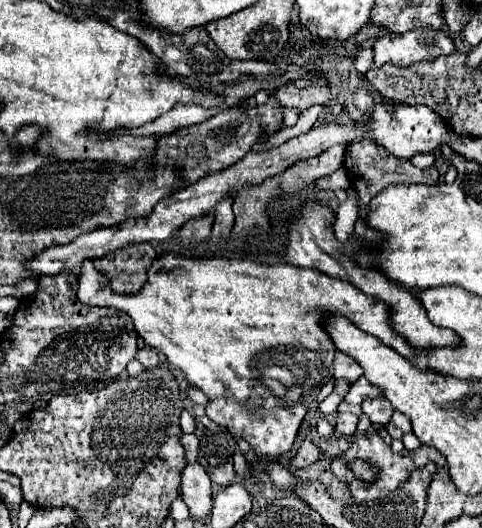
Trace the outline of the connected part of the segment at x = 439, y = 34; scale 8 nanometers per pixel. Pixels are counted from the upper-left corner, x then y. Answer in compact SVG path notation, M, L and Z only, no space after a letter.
M419 28L411 30L403 36L383 34L373 44L373 64L371 68L379 68L383 64L393 66L413 66L421 60L435 60L439 56L447 56L455 52L455 44L451 34L435 28Z

